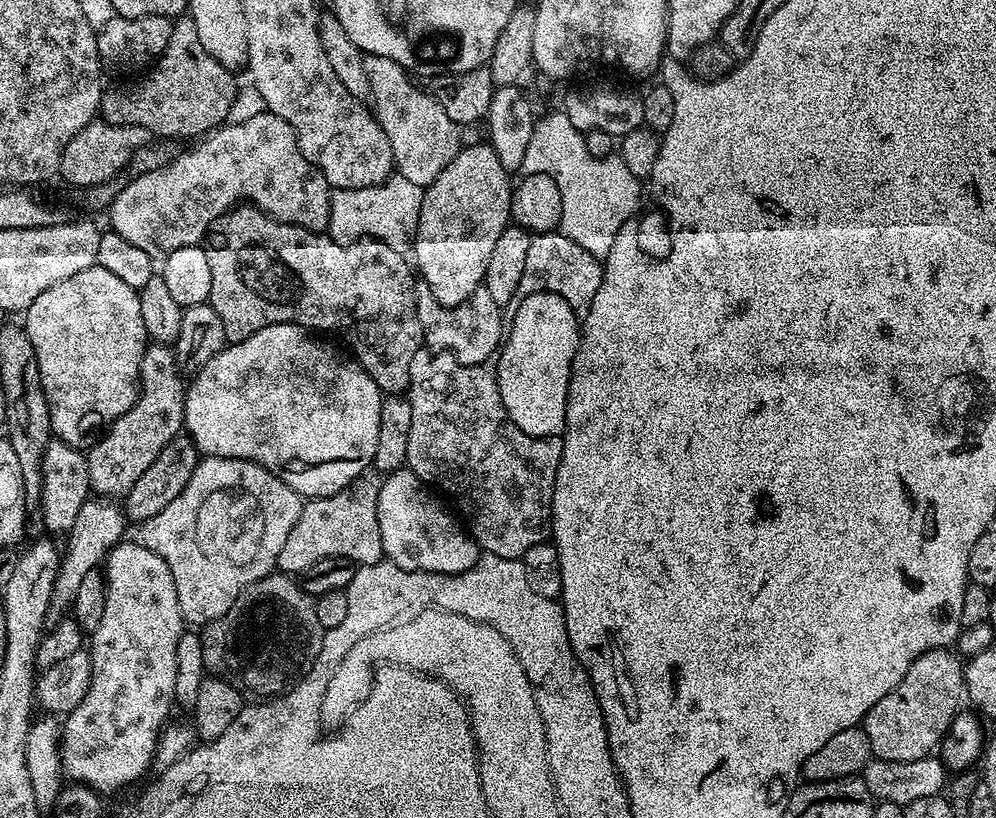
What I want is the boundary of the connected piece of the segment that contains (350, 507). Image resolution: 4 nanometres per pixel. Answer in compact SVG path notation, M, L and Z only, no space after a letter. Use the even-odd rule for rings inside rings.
M361 478L346 485L341 492L329 496L318 496L309 499L290 530L290 538L282 545L282 554L278 554L276 568L284 574L303 574L310 566L322 562L322 558L346 558L353 564L378 564L385 559L382 546L382 530L378 530L378 484L374 479Z

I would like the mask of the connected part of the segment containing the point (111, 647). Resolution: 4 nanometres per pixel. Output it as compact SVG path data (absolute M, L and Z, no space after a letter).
M121 542L108 553L103 565L106 610L100 625L91 633L92 677L90 690L62 724L60 766L69 781L79 782L93 792L107 794L132 784L148 767L153 767L160 734L169 723L168 711L176 696L176 651L186 625L178 606L178 590L170 566L142 542Z

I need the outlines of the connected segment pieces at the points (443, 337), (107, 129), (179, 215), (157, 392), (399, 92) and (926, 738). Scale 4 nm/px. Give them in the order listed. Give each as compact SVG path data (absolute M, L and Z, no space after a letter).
M420 282L416 285L416 309L425 345L433 353L447 354L463 364L480 366L488 362L492 355L497 355L506 336L506 316L504 320L503 314L500 313L503 312L502 305L494 302L494 298L490 298L490 294L483 290L473 294L466 302L447 308Z
M97 118L89 122L62 150L58 169L59 179L74 184L81 190L95 187L97 184L108 184L111 176L119 174L132 163L132 156L137 150L149 143L150 134L142 126L133 124L111 124L109 120Z
M265 110L258 118L249 118L241 124L225 123L219 129L220 148L200 144L181 154L170 164L165 163L154 172L133 175L132 181L121 192L113 195L106 209L111 231L122 234L126 242L146 250L153 258L163 258L182 246L199 245L208 227L223 212L229 212L241 202L251 202L268 216L284 224L297 224L311 232L327 229L330 218L332 192L319 168L302 154L296 141L296 132L285 120Z
M149 343L140 367L140 395L134 406L126 410L107 432L87 449L88 483L98 496L123 498L130 486L142 478L142 473L162 454L167 444L181 435L184 428L184 393L186 380L176 365L175 351L167 343Z
M365 55L364 65L366 76L370 78L370 101L374 109L377 122L382 126L386 138L390 138L390 150L395 171L400 174L407 173L414 183L427 186L434 182L436 172L430 170L423 172L418 165L412 164L408 168L408 151L432 152L437 148L440 151L440 168L450 166L450 162L460 153L462 141L460 141L461 129L456 125L446 110L434 102L434 98L423 87L415 84L413 77L398 62L381 56Z
M931 648L926 650L926 654L914 658L902 682L898 682L898 686L894 686L894 690L890 690L886 698L874 702L872 709L864 716L862 727L866 738L870 738L873 757L894 762L914 762L933 755L947 736L952 720L961 711L960 696L962 700L965 692L964 664L955 651L948 648Z

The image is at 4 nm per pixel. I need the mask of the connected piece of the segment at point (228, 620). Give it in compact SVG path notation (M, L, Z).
M284 574L263 576L222 618L203 625L200 656L213 677L230 677L233 686L252 698L282 696L306 678L322 650L326 630L318 622L315 599L292 580Z

